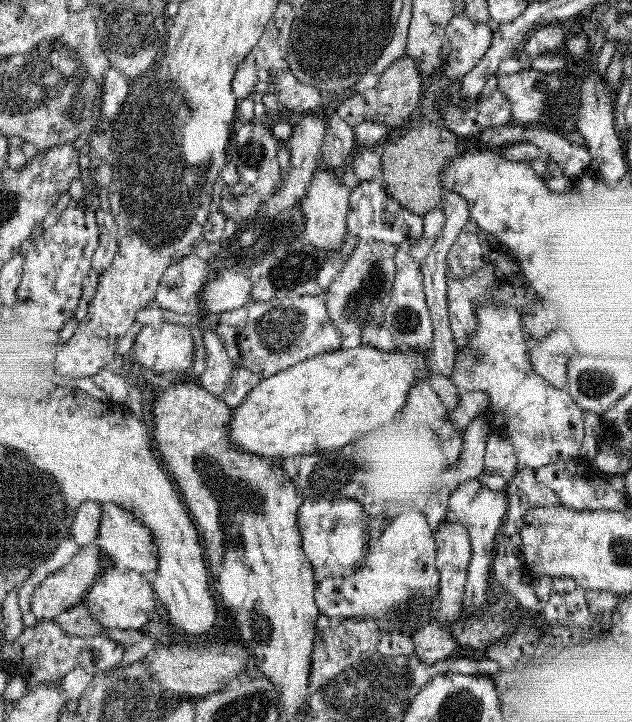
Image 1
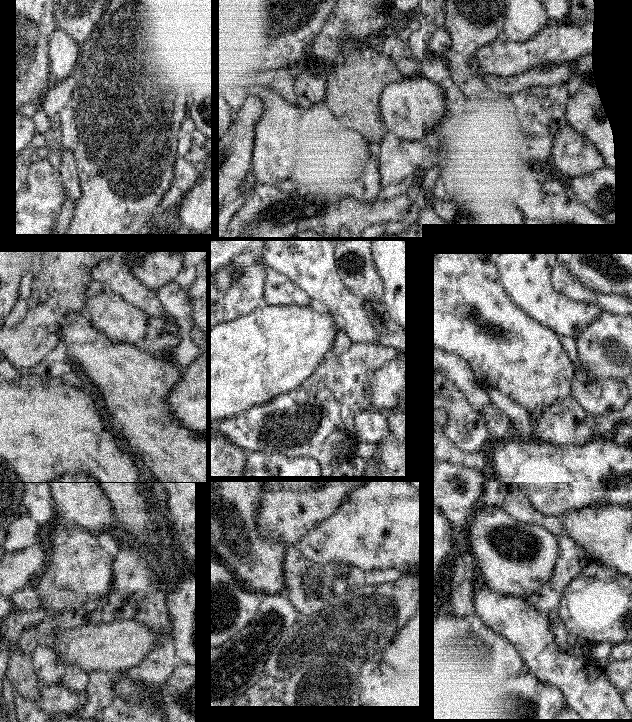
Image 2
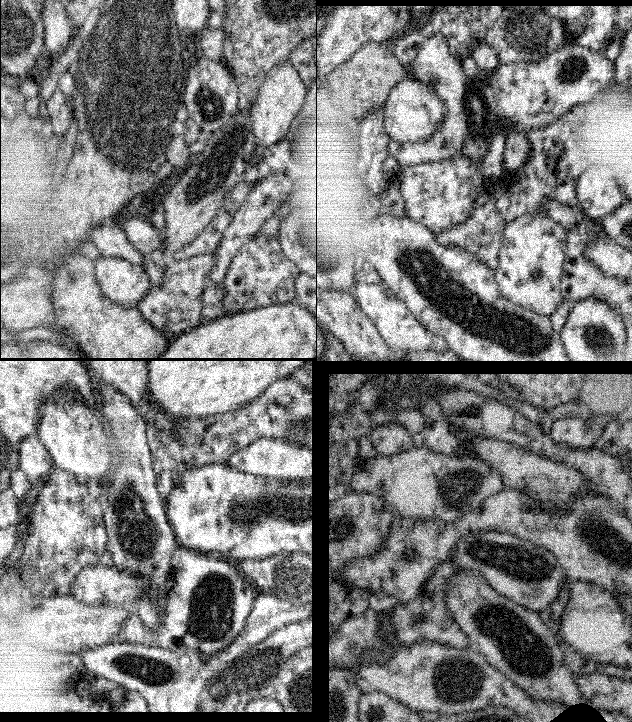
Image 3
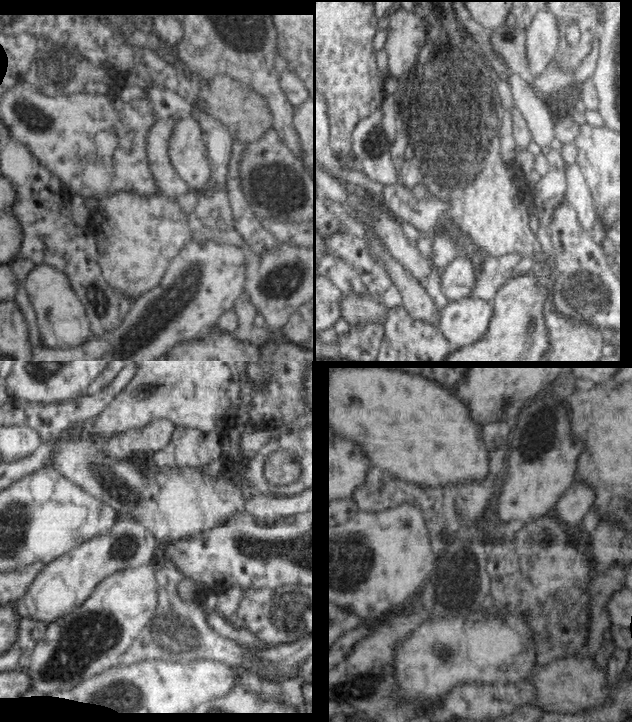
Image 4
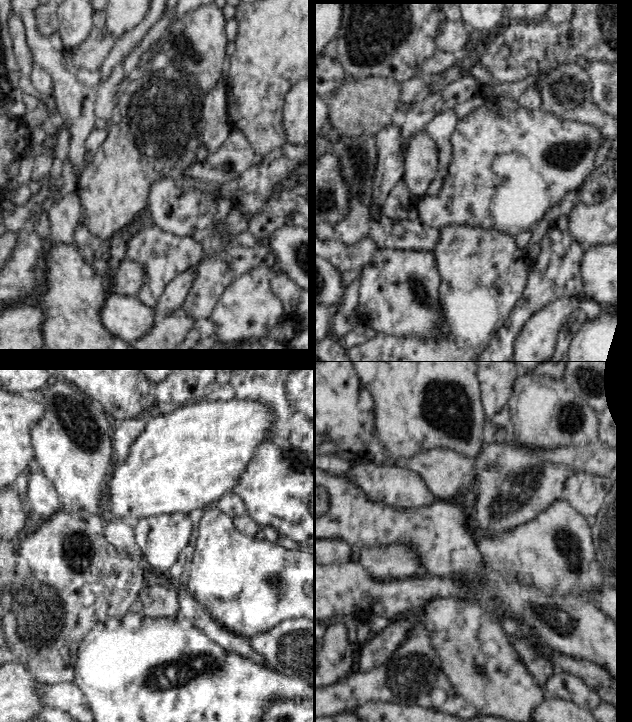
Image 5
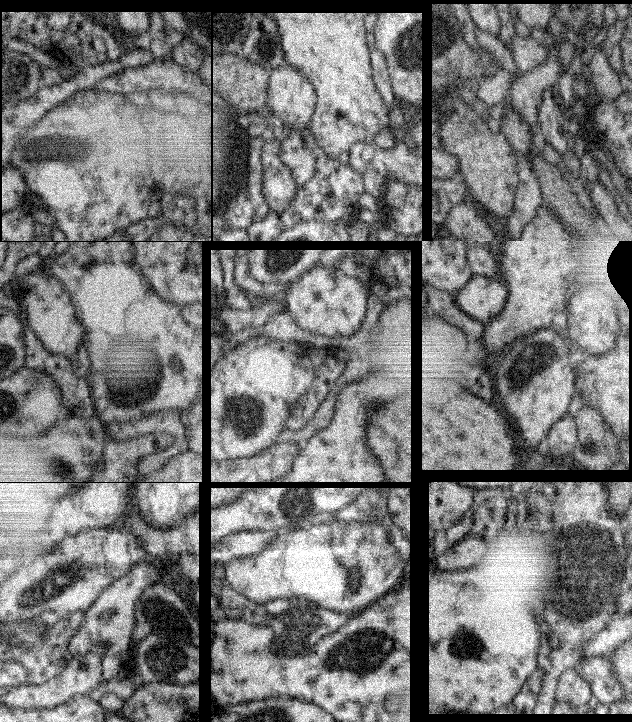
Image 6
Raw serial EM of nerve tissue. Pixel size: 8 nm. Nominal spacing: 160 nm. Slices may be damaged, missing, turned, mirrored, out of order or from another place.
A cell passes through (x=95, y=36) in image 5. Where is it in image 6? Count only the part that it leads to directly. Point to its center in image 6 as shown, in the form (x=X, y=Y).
(x=527, y=52)

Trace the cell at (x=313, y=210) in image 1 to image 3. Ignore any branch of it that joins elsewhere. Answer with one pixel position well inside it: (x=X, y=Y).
(x=281, y=97)

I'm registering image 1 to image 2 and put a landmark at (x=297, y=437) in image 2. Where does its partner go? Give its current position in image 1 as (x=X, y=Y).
(x=338, y=491)

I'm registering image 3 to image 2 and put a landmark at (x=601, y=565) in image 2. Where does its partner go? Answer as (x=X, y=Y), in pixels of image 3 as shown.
(x=592, y=587)

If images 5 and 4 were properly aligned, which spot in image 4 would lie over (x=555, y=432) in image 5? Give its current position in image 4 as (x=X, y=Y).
(x=43, y=387)

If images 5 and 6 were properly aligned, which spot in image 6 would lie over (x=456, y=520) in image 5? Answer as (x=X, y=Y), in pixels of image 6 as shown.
(x=123, y=502)

